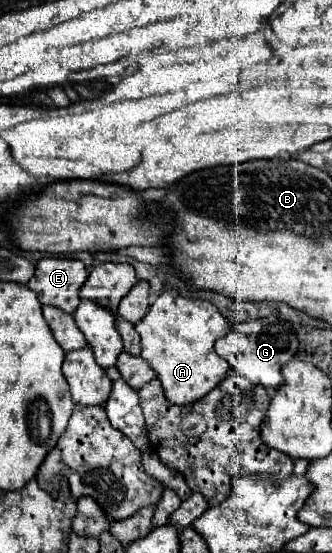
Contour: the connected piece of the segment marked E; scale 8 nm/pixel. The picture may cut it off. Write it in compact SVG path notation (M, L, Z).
M42 258L36 264L36 272L28 282L38 294L40 304L56 306L68 314L80 304L80 288L88 278L88 270L80 260L70 258Z

